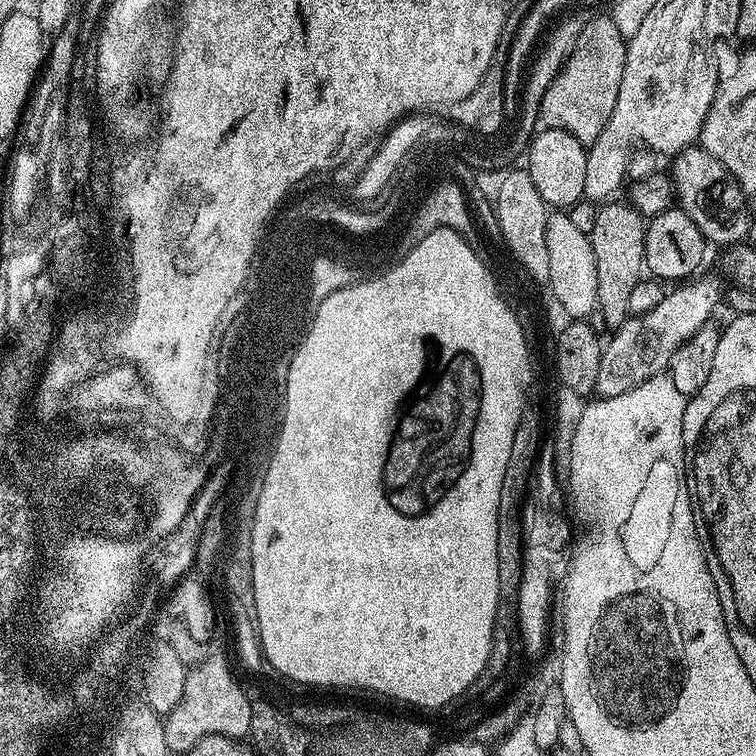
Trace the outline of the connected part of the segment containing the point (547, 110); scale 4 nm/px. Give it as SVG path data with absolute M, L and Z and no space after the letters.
M593 15L578 34L578 43L575 50L566 58L566 62L560 67L560 73L550 82L546 94L542 94L540 103L539 123L544 128L557 128L566 130L566 134L574 134L578 142L584 145L592 145L596 138L610 122L610 114L614 114L614 102L618 102L618 86L622 86L622 70L626 70L626 50L628 40L618 34L618 26L614 26L611 15Z

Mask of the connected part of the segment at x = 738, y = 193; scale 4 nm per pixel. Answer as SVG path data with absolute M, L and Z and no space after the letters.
M691 146L679 152L671 161L670 175L676 186L678 207L704 232L705 241L719 246L731 246L749 239L752 216L748 197L739 182L705 148Z

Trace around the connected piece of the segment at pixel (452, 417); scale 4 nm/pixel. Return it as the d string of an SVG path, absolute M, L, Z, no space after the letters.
M442 228L442 229L434 229L434 231L433 231L433 232L432 232L432 233L430 233L430 234L426 234L426 236L425 236L425 237L424 237L424 238L422 238L422 240L421 240L421 241L420 241L420 242L418 242L418 243L417 243L417 244L416 244L416 245L415 245L415 246L413 246L413 248L412 248L412 249L410 249L410 250L409 250L409 252L407 252L407 253L405 253L405 254L404 254L404 255L403 255L403 257L402 257L402 258L400 258L400 259L397 259L397 260L396 260L396 261L395 261L395 263L393 263L393 264L392 264L392 265L391 265L391 267L392 267L392 266L393 266L393 268L392 268L392 269L390 269L390 270L389 270L389 272L384 272L384 273L382 273L382 274L381 274L381 276L376 276L376 277L374 277L374 278L373 278L373 280L367 280L367 278L364 278L364 279L361 279L361 280L360 280L360 281L359 281L359 282L355 282L355 283L353 283L353 284L351 284L351 285L349 285L349 286L348 286L348 287L347 287L347 288L340 288L340 289L338 289L338 290L337 290L337 291L336 291L336 292L332 292L332 293L331 293L331 294L329 294L329 296L328 296L328 297L327 297L327 298L326 298L326 299L325 299L325 300L324 300L324 301L323 301L323 302L322 302L322 304L321 304L321 305L320 305L320 306L319 306L319 308L318 308L318 312L317 312L317 316L316 316L316 317L315 317L315 318L314 318L314 327L313 327L313 328L312 328L312 336L308 336L308 340L307 340L307 342L306 342L306 343L305 343L305 344L304 344L304 348L300 348L300 356L296 356L296 364L292 364L292 380L288 380L288 424L284 424L284 426L283 426L283 429L282 429L282 432L281 432L281 436L280 436L280 437L278 437L278 438L277 438L277 440L276 440L276 445L275 445L275 448L274 448L274 449L273 449L273 451L272 451L272 460L271 460L271 461L270 461L270 462L269 462L269 466L268 466L268 469L267 469L267 470L266 470L266 474L265 474L265 481L264 481L264 482L262 482L262 490L261 490L261 494L260 494L260 495L259 495L259 496L258 496L258 504L257 504L257 509L256 509L256 510L254 510L254 518L253 518L253 530L252 530L252 565L253 565L253 566L254 566L254 602L255 602L255 603L256 603L256 627L257 627L257 628L259 628L259 630L260 630L260 647L261 647L261 648L262 648L262 649L263 649L263 659L264 659L264 660L265 660L265 661L267 661L267 663L268 663L268 664L269 664L269 665L270 665L270 668L271 668L271 670L272 670L272 668L273 668L273 670L274 670L274 671L276 671L276 672L281 672L281 674L282 674L282 675L284 675L284 676L285 676L285 678L286 678L286 679L288 679L288 680L297 680L297 682L298 682L298 683L300 683L300 684L321 684L321 686L322 686L322 687L324 687L324 688L356 688L356 690L362 690L362 689L364 689L364 688L365 688L365 687L366 687L366 686L382 686L382 687L384 687L384 691L395 691L395 692L396 692L396 693L397 693L397 694L406 694L406 695L408 695L408 700L421 700L421 702L429 702L429 701L430 701L430 700L442 700L442 698L448 698L448 696L449 696L449 694L455 694L455 693L456 693L456 692L460 692L460 691L461 691L461 690L463 690L463 688L464 688L464 684L468 684L468 683L470 683L470 681L471 681L471 680L472 680L472 676L473 676L473 674L474 674L474 672L475 672L475 671L480 671L480 669L481 669L481 668L483 668L483 667L486 667L486 666L488 666L488 665L489 665L489 664L490 664L490 661L491 661L491 660L492 660L492 635L493 635L493 634L494 634L494 632L495 632L495 616L496 616L496 611L497 611L497 610L498 610L498 608L499 608L499 606L500 606L500 590L499 590L499 578L498 578L498 561L497 561L497 558L496 558L496 491L497 491L497 490L498 490L498 478L499 478L499 476L504 476L504 468L503 468L503 464L504 464L504 463L505 463L505 462L506 462L506 446L507 446L507 444L512 444L512 427L514 427L514 414L515 414L515 412L520 412L520 395L521 395L521 392L523 392L523 390L524 390L524 385L525 385L525 381L526 381L526 379L530 379L530 378L532 378L532 377L533 377L533 376L534 376L534 371L532 371L532 360L531 360L531 358L530 358L530 357L528 357L528 340L527 340L527 338L526 338L526 337L524 337L524 327L525 327L525 325L524 325L524 324L523 324L523 323L522 323L522 320L512 320L512 316L508 316L508 308L504 308L504 303L503 303L503 302L502 302L502 298L501 298L501 297L500 297L500 289L499 289L499 287L498 287L498 280L497 280L497 278L496 278L496 279L495 279L495 278L494 278L494 277L492 277L492 276L491 276L491 274L490 274L490 273L488 273L488 268L487 268L487 266L486 266L486 265L484 265L484 264L483 264L483 262L482 262L482 261L480 261L480 256L479 256L479 254L478 254L478 253L476 253L476 252L475 252L475 250L474 250L474 249L476 249L476 248L475 248L475 247L473 247L473 245L472 245L472 244L471 244L471 243L469 243L469 242L467 242L467 240L464 240L464 239L463 239L463 237L462 237L462 236L461 236L461 235L460 235L460 234L459 234L459 233L457 233L457 232L455 232L455 231L454 231L454 230L452 230L452 229L450 229L450 228Z

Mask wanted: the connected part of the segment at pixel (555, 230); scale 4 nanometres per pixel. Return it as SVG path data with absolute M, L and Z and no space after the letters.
M556 210L548 217L546 250L550 250L552 265L550 281L555 285L555 303L572 320L584 320L596 310L598 302L598 266L594 266L594 250L589 233L578 230L570 222L567 211Z

